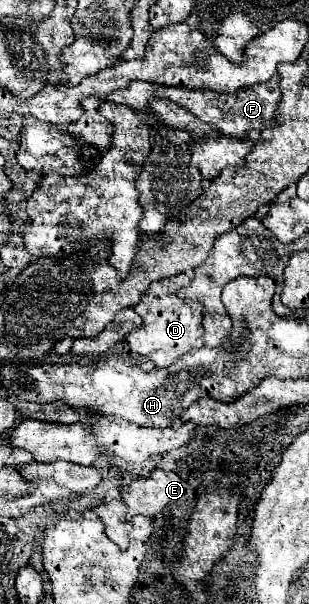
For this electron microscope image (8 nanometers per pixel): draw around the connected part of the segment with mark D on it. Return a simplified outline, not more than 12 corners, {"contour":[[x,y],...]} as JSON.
{"contour":[[192,276],[152,282],[124,340],[143,369],[202,348],[202,306]]}

